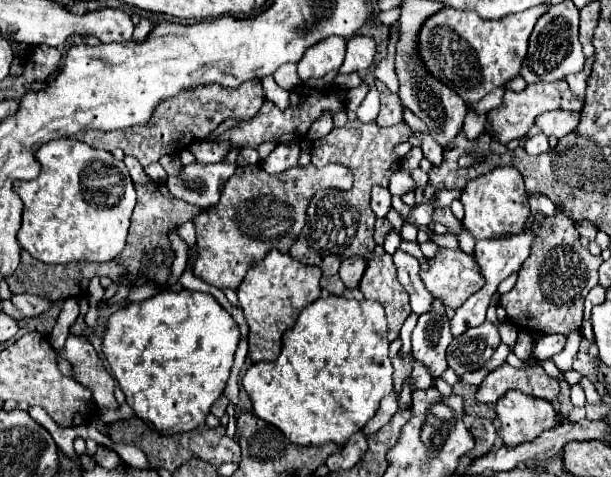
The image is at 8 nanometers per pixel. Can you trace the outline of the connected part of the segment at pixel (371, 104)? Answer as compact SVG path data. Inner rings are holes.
M370 73L365 76L365 82L369 85L369 92L363 100L363 104L357 110L357 118L361 122L373 122L380 110L379 93L375 87L375 82L370 81Z

